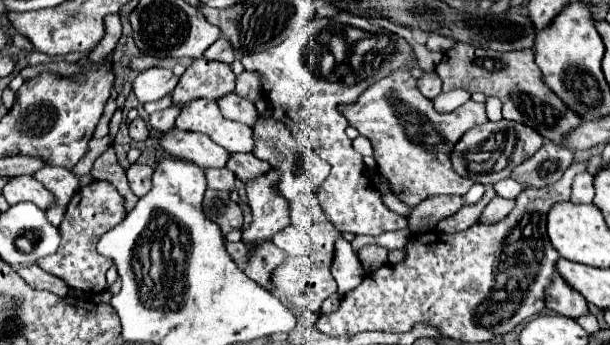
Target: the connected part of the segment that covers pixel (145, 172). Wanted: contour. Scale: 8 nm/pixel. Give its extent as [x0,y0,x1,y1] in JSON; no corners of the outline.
[126,163,152,197]

